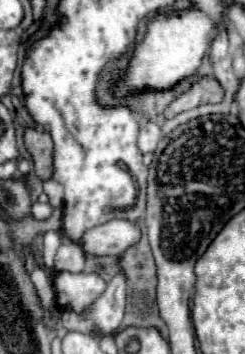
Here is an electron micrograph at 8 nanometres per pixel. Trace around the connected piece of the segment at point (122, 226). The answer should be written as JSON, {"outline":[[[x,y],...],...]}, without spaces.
{"outline":[[[109,220],[101,226],[87,230],[79,242],[87,258],[119,256],[139,240],[141,232],[135,222],[129,220]]]}

